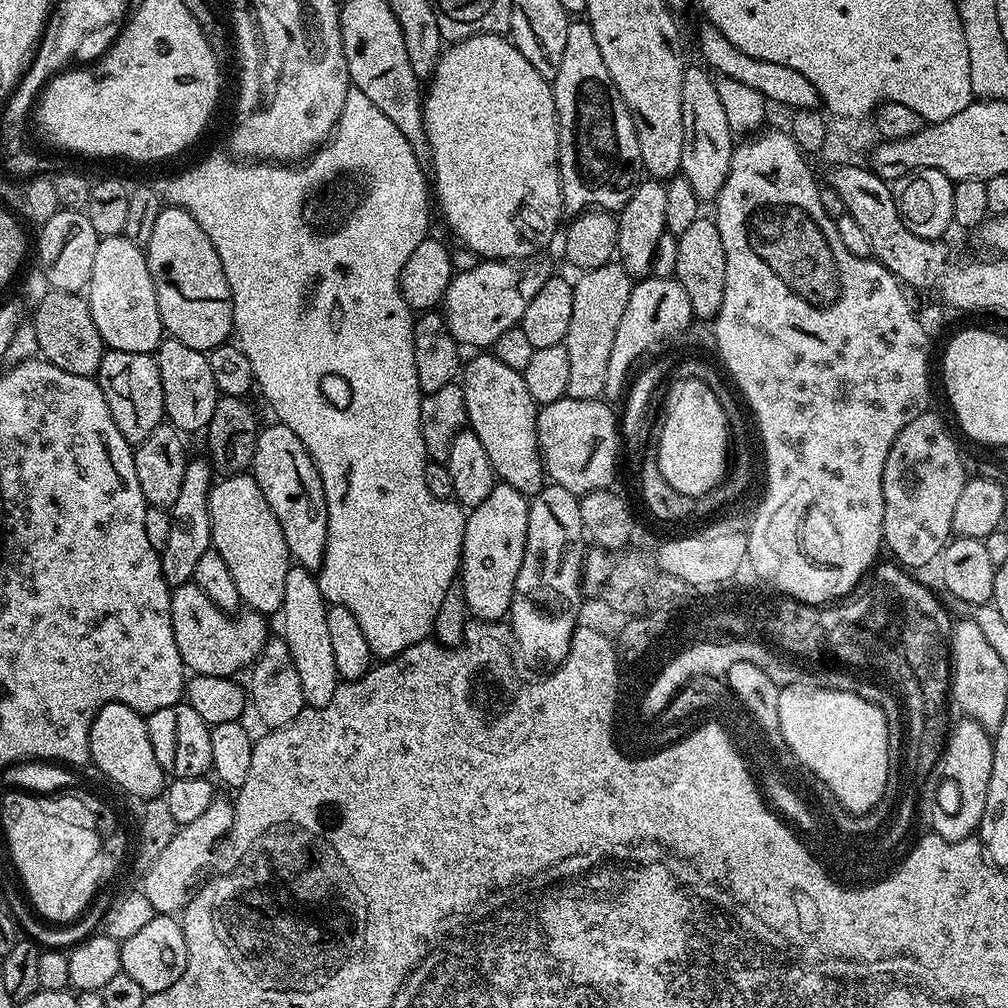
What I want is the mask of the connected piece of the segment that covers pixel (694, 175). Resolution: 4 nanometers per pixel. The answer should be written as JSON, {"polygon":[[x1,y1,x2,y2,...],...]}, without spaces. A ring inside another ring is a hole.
{"polygon":[[689,65,682,82,683,144,681,175,686,177,700,200,714,198,729,174,734,133,718,96,715,79,701,65]]}

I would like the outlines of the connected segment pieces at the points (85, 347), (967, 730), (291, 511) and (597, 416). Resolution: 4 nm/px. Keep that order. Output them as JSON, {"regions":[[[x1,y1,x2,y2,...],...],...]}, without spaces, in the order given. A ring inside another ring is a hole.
{"regions":[[[49,290,41,301,34,304,34,310,36,313,30,316,30,321,37,334,39,355,43,359,49,360,54,366,58,366,58,370,66,370,70,374,78,374,79,376,95,377,104,357,106,345,98,334,98,326,94,326,94,318,90,314,87,299,79,292]],[[971,718,961,719,961,724,953,723,948,739,936,761,935,775,949,780,956,787,956,808,948,809,948,800,944,796,935,796,928,792,919,797,918,808,928,819,928,824,935,835,947,840,964,840,973,835,980,827,982,810,986,810,986,790,990,790,990,770,994,762,993,737,989,729,983,728]],[[279,422,261,427,260,437,254,446,254,462,250,474,258,482,262,494,266,494,266,502,270,502,270,510,274,510,274,518,278,518,278,526,282,526,282,538,286,538,288,555,301,568,319,570,324,561,326,538,328,537,328,515,326,514,326,494,322,490,322,478,298,434]],[[564,396,558,402,543,405,536,414,536,429,538,430,538,446,540,459,544,462,547,479,558,486,566,486,578,497,588,492,597,492,611,485,616,476,616,459,622,455,621,434,618,427,618,416,612,413,613,405,599,400,579,400]]]}

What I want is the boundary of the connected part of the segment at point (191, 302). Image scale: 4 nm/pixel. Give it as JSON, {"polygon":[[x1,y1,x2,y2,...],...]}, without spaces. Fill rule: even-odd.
{"polygon":[[161,207,158,222,154,222,154,231,146,245,146,255,165,333,190,346,190,350,205,354,213,352,220,344,229,343,234,332,232,295,218,250,214,250,214,242,206,238,206,230,202,230,186,210]]}

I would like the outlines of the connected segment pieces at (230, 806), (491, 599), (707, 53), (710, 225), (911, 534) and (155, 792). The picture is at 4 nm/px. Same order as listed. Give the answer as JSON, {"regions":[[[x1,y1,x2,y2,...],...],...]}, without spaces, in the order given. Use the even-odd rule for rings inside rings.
{"regions":[[[214,798,206,806,206,814,194,818,194,822,179,825,158,860,142,873,142,890,150,898,157,914,180,914,192,901,198,889,212,879,220,859,224,856,224,843,229,843,234,826,236,809,233,801]],[[498,482,494,490,490,490,486,502,467,513,458,582,464,591,464,604,477,620,500,622,509,615,514,582,522,566,522,554,526,546,529,503,525,493]],[[707,22,701,23,696,32,696,48,705,65,717,77,733,79,742,82,745,86,754,87,764,96,765,101,773,104,785,104,788,108,812,108,820,104,818,90,814,90,814,82,810,82,798,70,790,70,790,66,778,66,778,62,762,62,758,58,750,58,730,42,720,30],[773,100,773,102,772,102]],[[699,218,677,235,677,262,674,279,690,298,692,315,697,321,715,321,726,290,726,254,722,250,722,234,718,234,715,219]],[[924,412,914,422,910,422,894,438,890,454,886,454,886,466,882,466,882,502,884,503,884,543,883,547,893,552,895,559,905,569,917,570,943,553,953,535,954,506,962,495,962,486,966,479,964,460,956,449,956,440,948,433,948,428,934,414]],[[104,704,90,726,88,755,91,763,108,780,113,780,124,792,143,798,159,797,166,784,166,774,154,758,150,746,148,721,143,715,125,704]]]}

